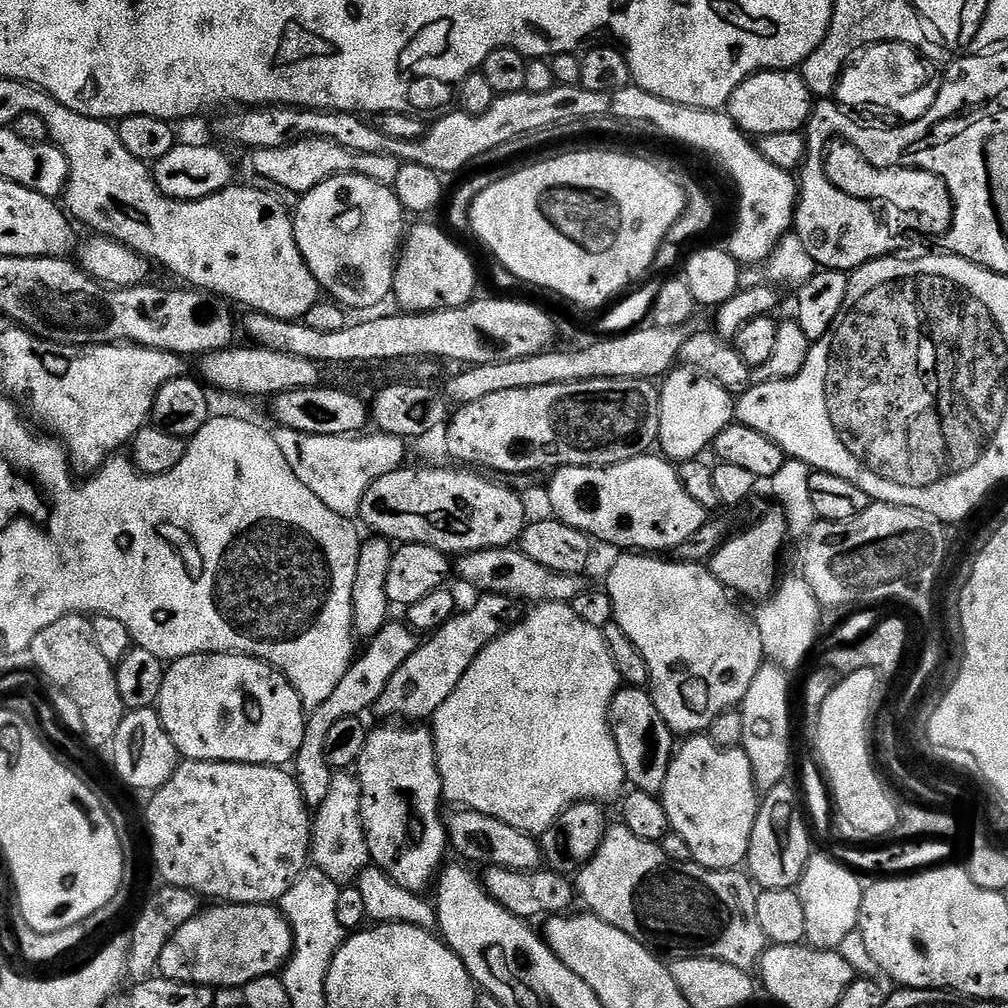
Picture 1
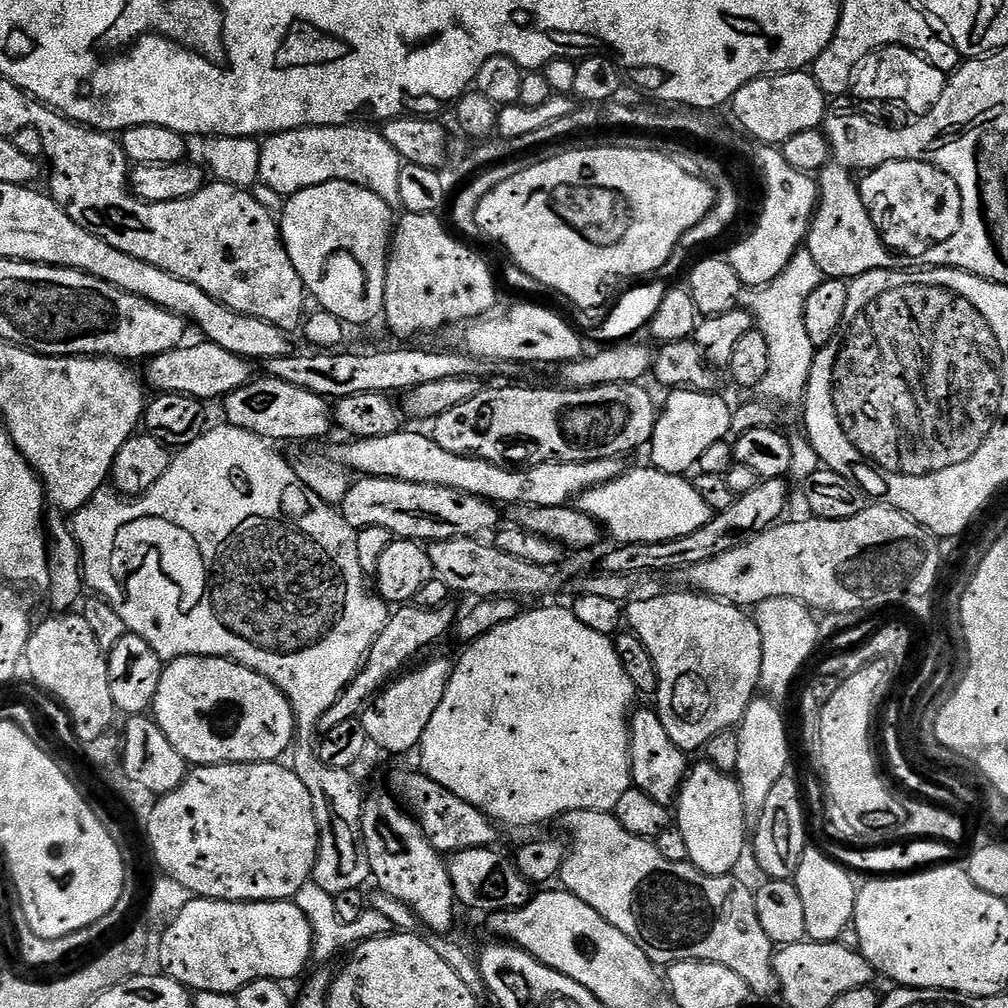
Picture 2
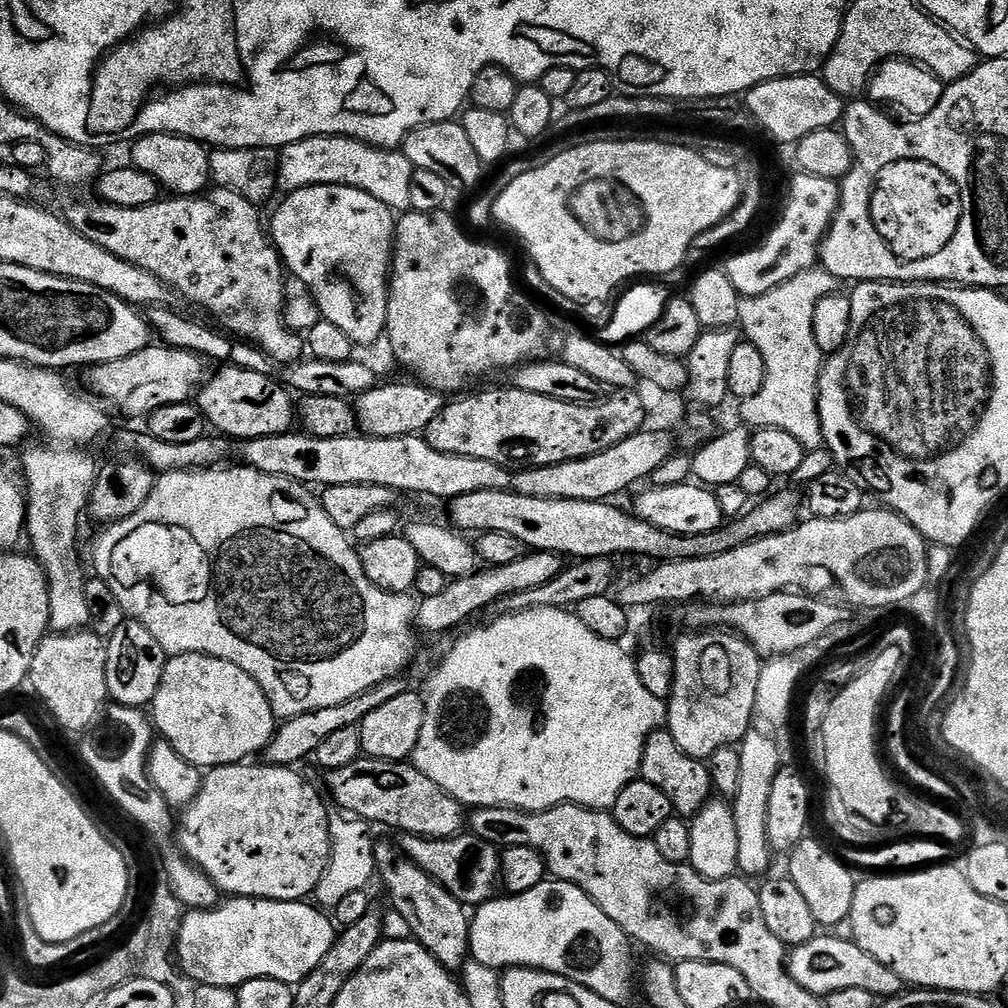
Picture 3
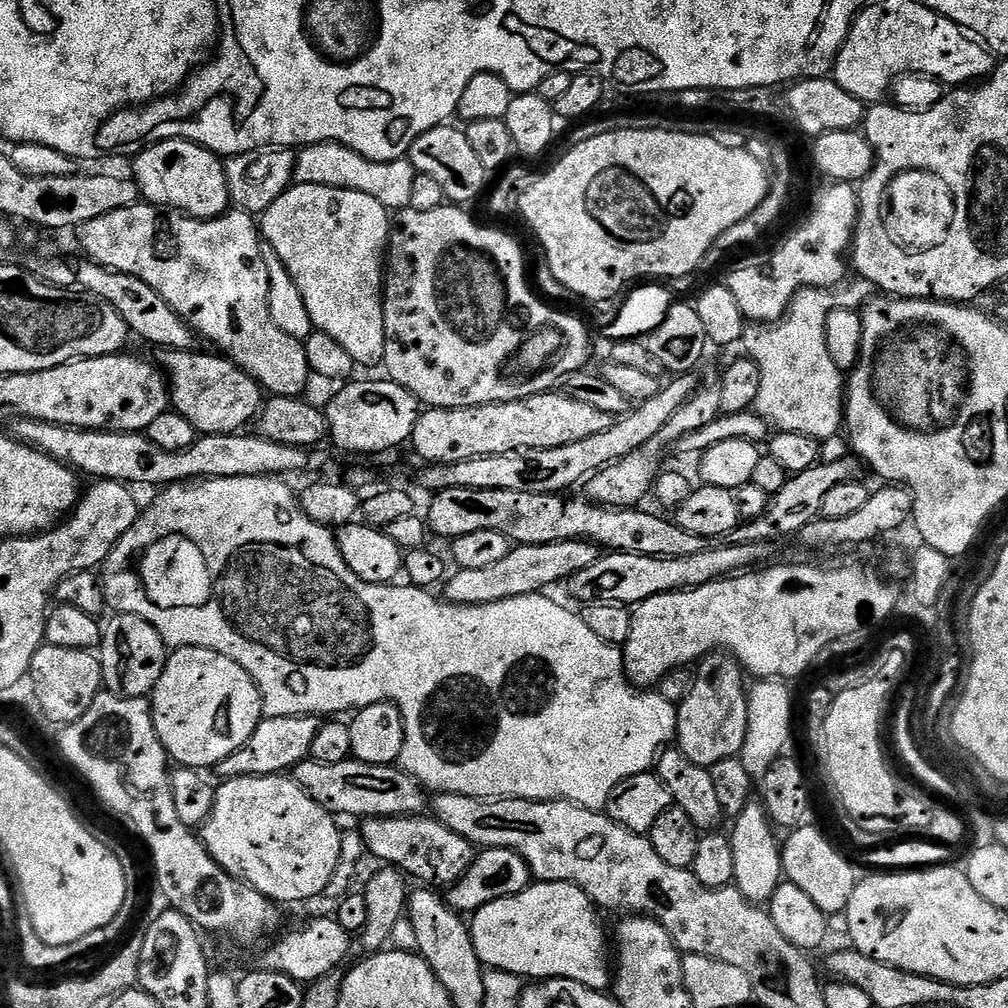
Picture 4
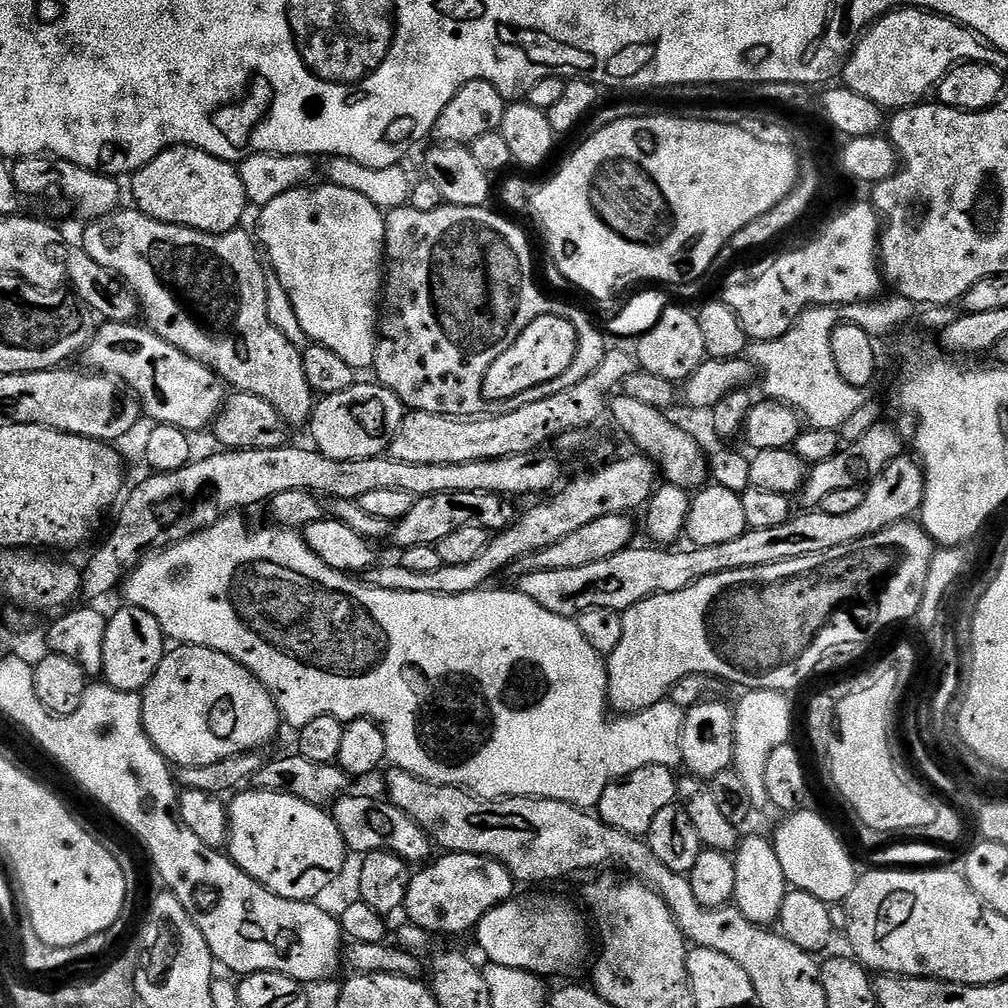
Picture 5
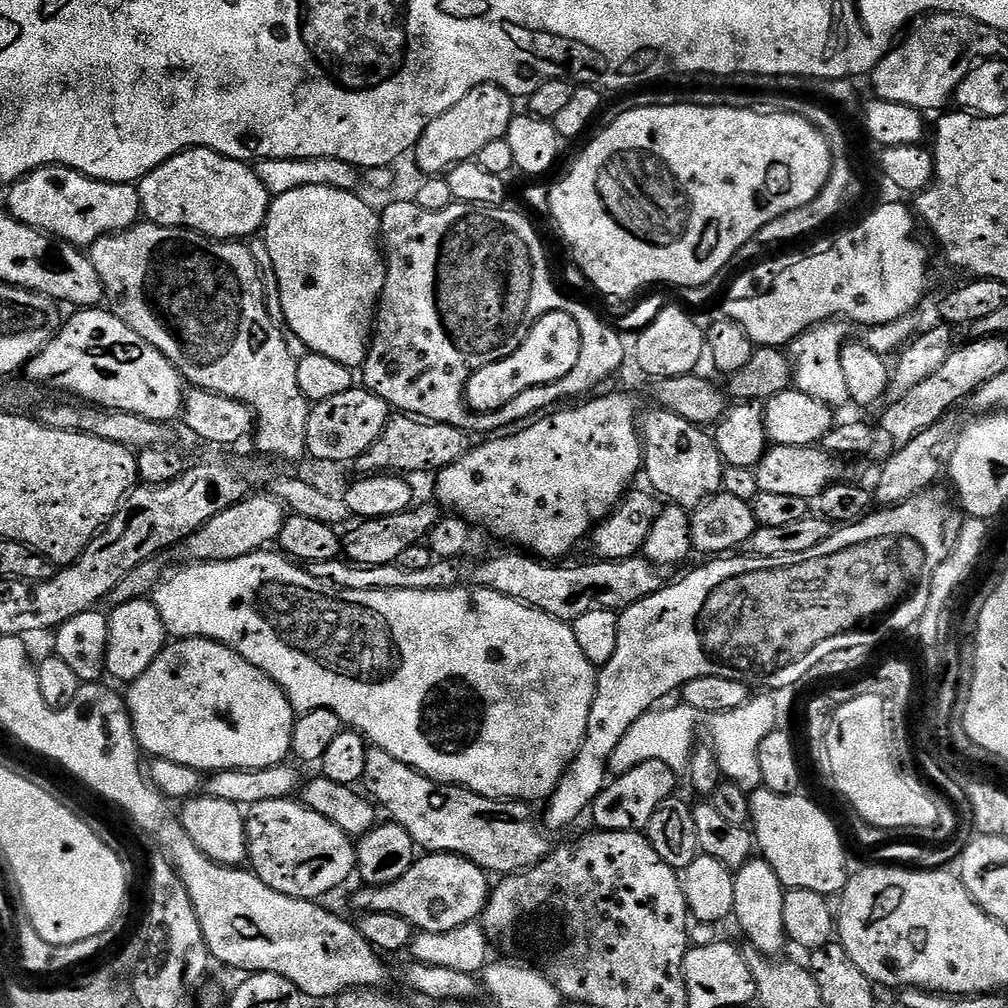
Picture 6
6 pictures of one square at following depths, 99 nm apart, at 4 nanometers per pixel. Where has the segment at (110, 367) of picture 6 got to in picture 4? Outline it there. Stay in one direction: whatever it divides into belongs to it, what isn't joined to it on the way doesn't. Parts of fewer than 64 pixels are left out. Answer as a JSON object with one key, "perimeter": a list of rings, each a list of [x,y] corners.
{"perimeter":[[[168,350],[158,360],[170,389],[171,407],[194,426],[197,433],[205,436],[227,436],[239,433],[253,423],[260,415],[266,399],[256,379],[247,376],[233,360],[220,354],[203,356],[200,350],[177,352]]]}

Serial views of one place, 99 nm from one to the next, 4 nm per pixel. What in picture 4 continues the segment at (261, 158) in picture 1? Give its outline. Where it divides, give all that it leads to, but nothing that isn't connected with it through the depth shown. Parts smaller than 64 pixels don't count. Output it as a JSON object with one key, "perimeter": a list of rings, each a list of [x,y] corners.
{"perimeter":[[[310,144],[299,149],[294,180],[306,186],[358,190],[362,194],[370,194],[370,198],[378,198],[384,208],[399,210],[408,207],[416,175],[417,170],[408,158],[374,162],[341,144]]]}

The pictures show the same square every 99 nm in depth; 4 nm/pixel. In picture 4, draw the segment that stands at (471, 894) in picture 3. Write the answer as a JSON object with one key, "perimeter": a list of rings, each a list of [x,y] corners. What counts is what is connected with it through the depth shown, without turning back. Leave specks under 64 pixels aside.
{"perimeter":[[[428,814],[419,816],[370,816],[363,821],[358,828],[358,833],[364,840],[364,851],[380,860],[381,865],[399,868],[405,877],[419,882],[424,886],[435,886],[440,890],[447,890],[457,884],[470,870],[472,861],[476,858],[477,849],[462,834],[454,834],[441,820],[437,820]]]}

